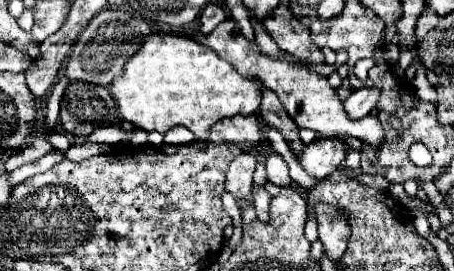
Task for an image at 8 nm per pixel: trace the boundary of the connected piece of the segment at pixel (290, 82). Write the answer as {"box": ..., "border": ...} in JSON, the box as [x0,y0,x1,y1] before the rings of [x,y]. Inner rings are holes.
{"box":[203,19,383,145],"border":[[[225,19],[223,23],[217,25],[217,29],[203,37],[203,43],[209,45],[213,51],[217,51],[217,55],[225,61],[229,61],[239,73],[255,77],[257,81],[261,81],[263,87],[269,87],[277,93],[277,97],[283,101],[283,107],[287,109],[287,113],[291,115],[291,119],[299,125],[299,127],[307,127],[325,135],[351,135],[357,137],[365,143],[371,145],[379,145],[383,141],[383,127],[379,123],[377,117],[363,117],[363,121],[349,121],[343,109],[343,101],[335,97],[335,89],[327,83],[325,77],[305,69],[305,67],[297,67],[285,59],[269,59],[267,55],[263,55],[259,51],[257,45],[249,45],[249,41],[241,35],[237,23],[233,19]]]}

